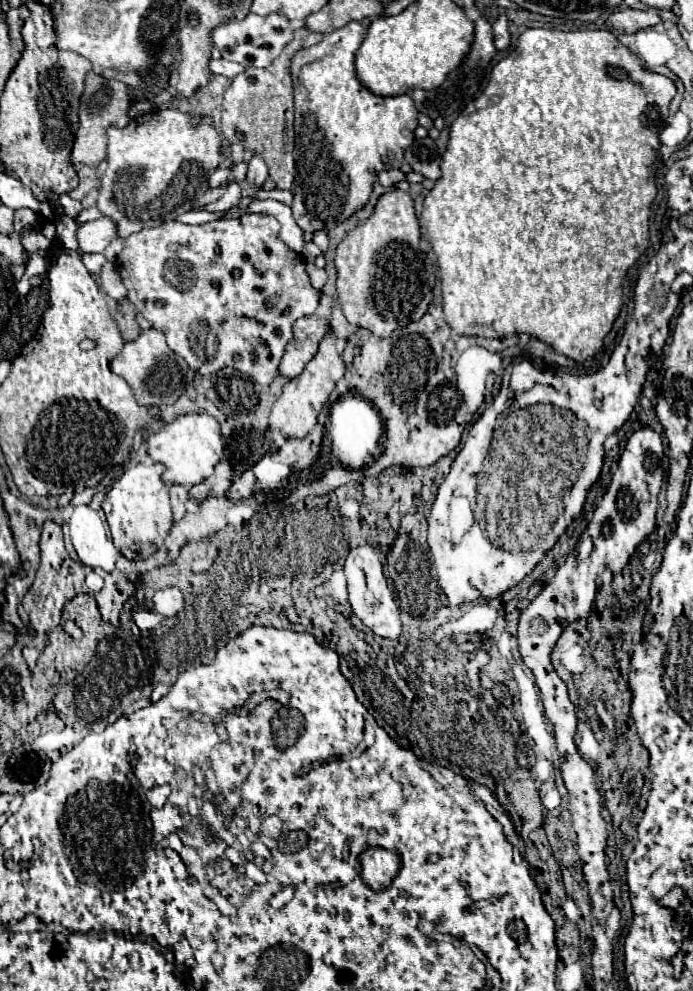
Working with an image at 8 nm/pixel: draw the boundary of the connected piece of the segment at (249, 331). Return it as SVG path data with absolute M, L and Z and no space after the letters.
M243 215L241 219L221 219L221 221L213 221L213 223L205 223L205 225L183 225L179 221L167 221L165 225L157 225L153 229L141 229L137 233L131 233L125 239L123 251L117 255L115 259L115 267L127 287L127 297L129 301L137 307L137 311L157 329L165 335L169 349L173 349L177 355L181 355L187 365L199 373L199 375L211 375L223 367L233 367L239 373L245 373L249 377L253 377L257 383L261 385L269 385L275 375L277 375L277 365L283 357L283 349L285 345L291 341L291 325L293 321L297 321L303 315L311 315L317 309L319 303L319 291L311 287L309 277L305 273L305 265L301 255L297 255L295 251L291 251L279 233L279 221L271 215Z

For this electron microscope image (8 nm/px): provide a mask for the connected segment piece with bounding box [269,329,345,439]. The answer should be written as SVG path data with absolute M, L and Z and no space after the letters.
M329 329L329 333L323 337L315 357L307 363L303 373L295 379L291 379L285 387L283 393L277 397L273 403L273 413L269 417L269 427L271 429L281 429L287 437L297 437L303 439L317 423L317 415L321 413L323 405L329 399L329 393L335 389L335 383L343 377L345 373L345 363L339 351L339 341L337 335Z

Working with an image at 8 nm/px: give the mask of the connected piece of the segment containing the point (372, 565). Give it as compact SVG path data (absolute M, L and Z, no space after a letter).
M373 545L351 547L345 559L345 577L349 587L349 603L353 613L375 633L387 639L397 639L401 634L400 610L394 594L390 590L383 575L383 565L379 559L379 551Z

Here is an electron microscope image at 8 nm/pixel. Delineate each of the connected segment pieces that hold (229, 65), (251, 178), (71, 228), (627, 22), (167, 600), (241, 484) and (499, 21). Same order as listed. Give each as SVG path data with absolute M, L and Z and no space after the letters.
M211 59L209 61L209 71L215 73L215 75L223 75L227 79L233 79L237 77L245 67L239 65L239 63L233 63L233 61L227 61L227 59Z
M255 153L255 155L251 157L251 161L249 161L247 181L249 181L249 183L253 183L255 187L261 187L261 185L263 185L263 181L267 179L267 175L269 175L269 169L267 169L267 165L265 165L263 157Z
M61 215L61 217L55 219L55 227L57 227L57 239L61 241L61 245L79 253L79 247L77 247L77 241L75 241L75 231L77 231L75 219Z
M621 9L611 13L609 17L613 29L617 33L635 33L639 29L651 27L661 23L661 17L655 11L641 11L641 9Z
M179 587L159 589L153 595L153 605L155 605L157 613L161 613L165 617L173 617L183 609L183 593Z
M249 469L243 475L239 475L237 479L233 479L233 485L229 489L229 499L231 501L239 501L239 499L247 499L253 495L255 489L255 473Z
M505 11L499 13L499 17L493 23L493 41L497 49L507 49L509 47L509 31L507 31L507 15Z

